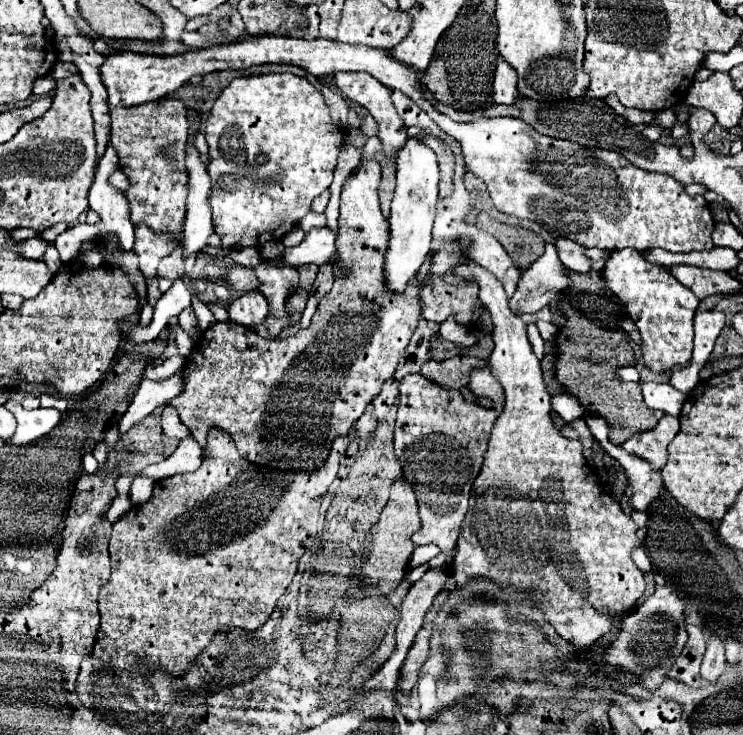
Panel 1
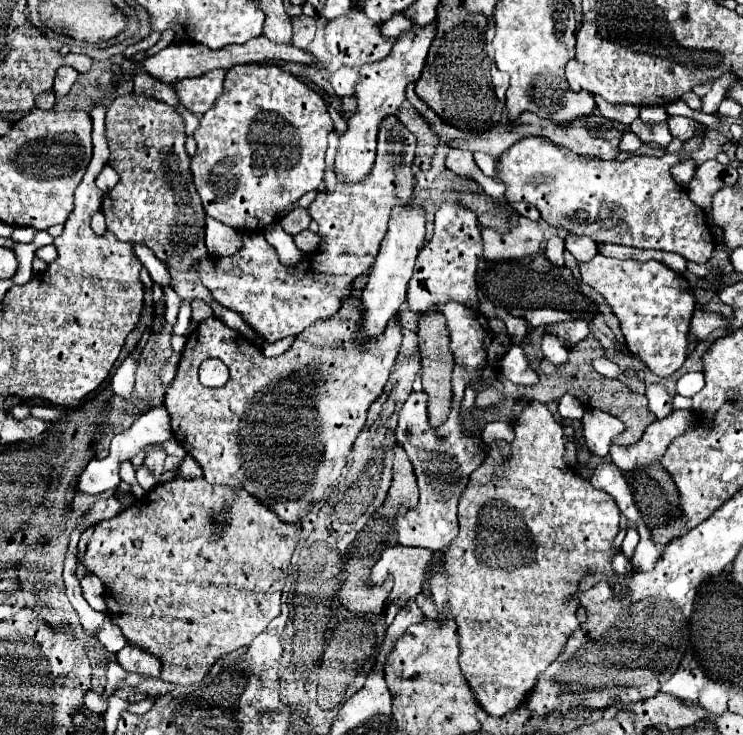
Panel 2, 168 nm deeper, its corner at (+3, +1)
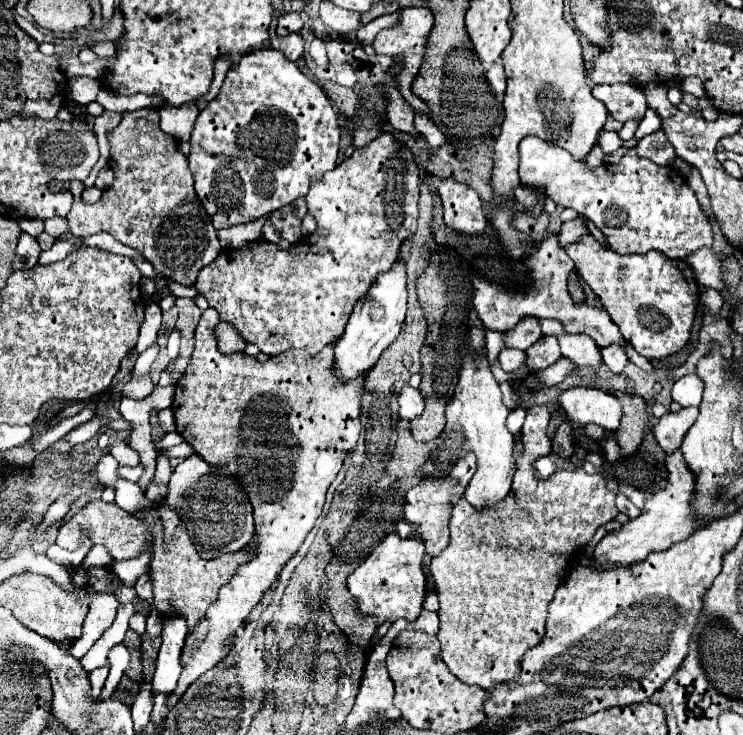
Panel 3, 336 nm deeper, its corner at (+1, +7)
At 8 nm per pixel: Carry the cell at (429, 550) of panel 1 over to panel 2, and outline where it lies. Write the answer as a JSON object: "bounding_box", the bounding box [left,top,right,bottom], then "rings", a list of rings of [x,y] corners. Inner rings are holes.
{"bounding_box":[370,546,434,606],"rings":[[[406,546],[386,548],[378,558],[376,566],[372,568],[370,582],[382,584],[384,578],[392,574],[394,588],[388,596],[388,602],[406,606],[406,602],[410,598],[416,598],[416,594],[422,590],[426,570],[432,566],[432,562],[434,554],[424,548],[406,548]]]}

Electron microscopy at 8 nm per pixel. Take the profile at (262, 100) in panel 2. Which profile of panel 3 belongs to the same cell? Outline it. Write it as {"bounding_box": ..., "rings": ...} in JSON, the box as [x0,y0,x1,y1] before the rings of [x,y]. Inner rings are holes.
{"bounding_box":[188,48,338,230],"rings":[[[272,48],[252,52],[240,62],[238,68],[228,72],[218,96],[198,114],[190,138],[192,150],[188,154],[188,164],[194,176],[194,190],[216,230],[254,222],[306,196],[310,184],[332,170],[338,158],[338,116],[328,96],[314,80],[304,76],[294,62]]]}

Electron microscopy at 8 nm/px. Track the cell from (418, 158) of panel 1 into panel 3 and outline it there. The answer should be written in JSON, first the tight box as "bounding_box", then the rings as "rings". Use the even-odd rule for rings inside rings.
{"bounding_box":[334,262,406,382],"rings":[[[394,262],[390,272],[378,276],[374,288],[370,288],[366,300],[360,300],[354,306],[354,312],[346,324],[346,332],[342,340],[334,346],[334,374],[338,382],[352,382],[358,376],[366,376],[384,350],[398,338],[400,328],[406,316],[406,266],[402,262]]]}

